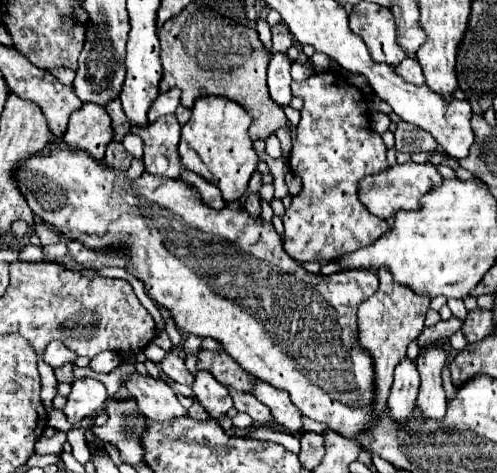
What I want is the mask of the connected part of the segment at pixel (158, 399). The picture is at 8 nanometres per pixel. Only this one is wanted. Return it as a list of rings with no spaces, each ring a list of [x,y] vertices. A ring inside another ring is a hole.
[[[135,374],[129,378],[129,382],[125,382],[125,388],[137,400],[145,416],[151,420],[167,422],[179,416],[187,416],[187,410],[179,404],[177,396],[163,380]]]

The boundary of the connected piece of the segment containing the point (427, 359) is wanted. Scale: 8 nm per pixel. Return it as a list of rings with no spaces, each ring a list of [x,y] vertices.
[[[427,346],[421,348],[415,364],[421,376],[421,388],[417,396],[417,408],[423,416],[441,418],[447,410],[447,396],[441,386],[441,370],[445,366],[447,354],[443,346]]]

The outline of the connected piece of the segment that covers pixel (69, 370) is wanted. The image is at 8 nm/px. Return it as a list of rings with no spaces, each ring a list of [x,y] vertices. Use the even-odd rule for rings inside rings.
[[[65,362],[63,366],[55,368],[55,376],[57,376],[57,382],[71,384],[73,382],[73,362]]]

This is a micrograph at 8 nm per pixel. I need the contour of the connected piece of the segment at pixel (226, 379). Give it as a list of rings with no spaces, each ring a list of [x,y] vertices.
[[[201,350],[197,354],[197,370],[211,372],[217,382],[221,382],[223,386],[233,388],[237,392],[253,390],[251,376],[235,360],[229,360],[229,356],[225,356],[225,352],[221,352],[221,350],[215,350],[215,352]]]

